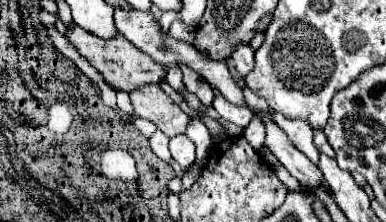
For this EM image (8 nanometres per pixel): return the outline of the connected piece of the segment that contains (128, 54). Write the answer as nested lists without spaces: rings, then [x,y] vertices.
[[[70,23],[66,27],[66,35],[64,35],[82,57],[86,57],[90,61],[90,65],[102,75],[102,79],[112,85],[114,91],[126,91],[132,93],[134,89],[140,89],[142,85],[150,85],[150,83],[162,83],[166,79],[166,69],[158,63],[154,63],[144,51],[140,51],[138,47],[134,47],[126,37],[118,35],[116,39],[98,39],[96,35],[90,35],[86,31],[82,31],[82,27],[78,27],[76,23]]]

